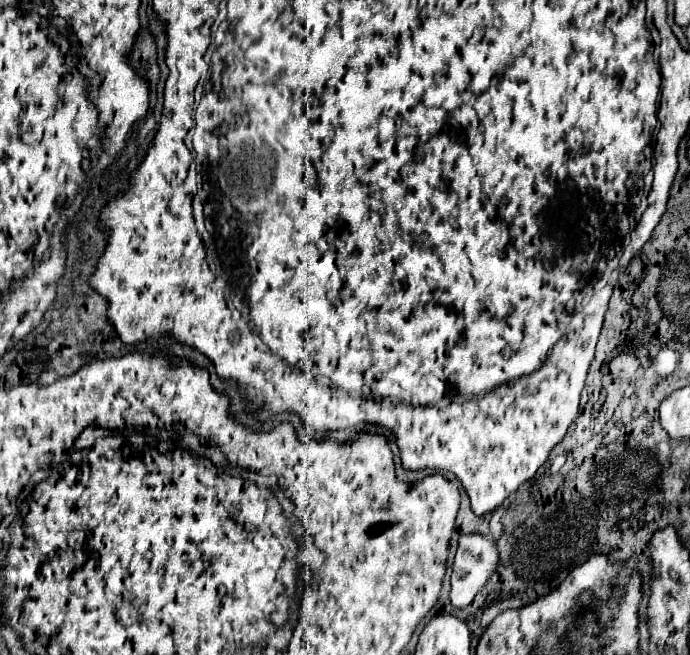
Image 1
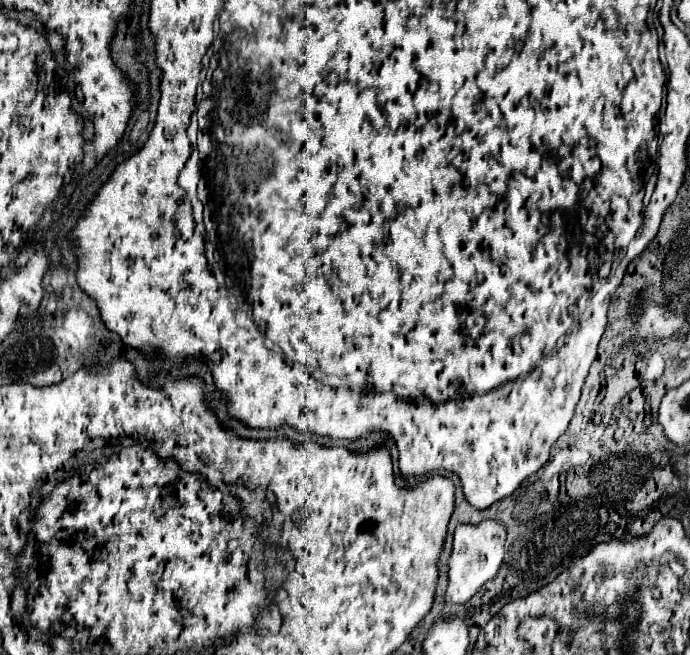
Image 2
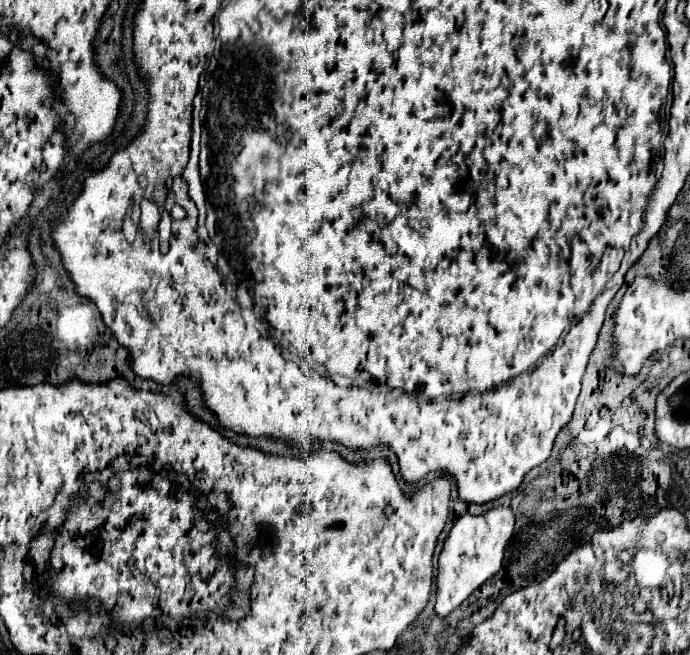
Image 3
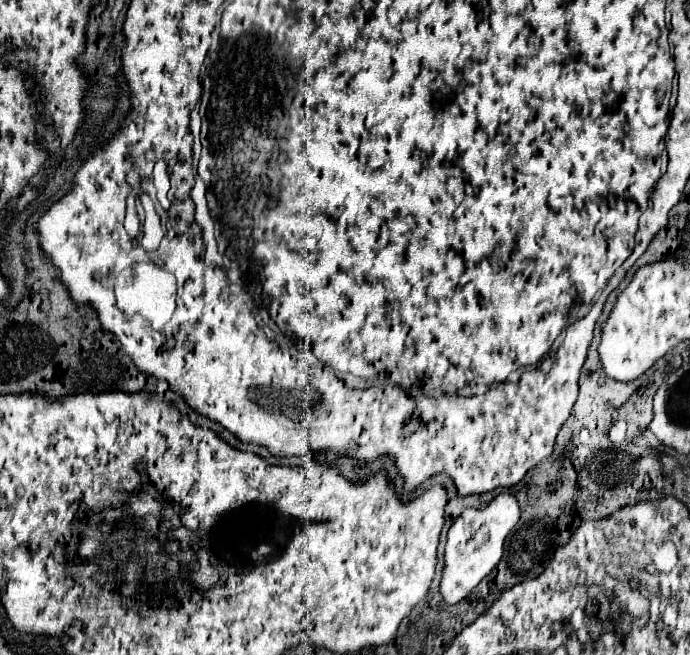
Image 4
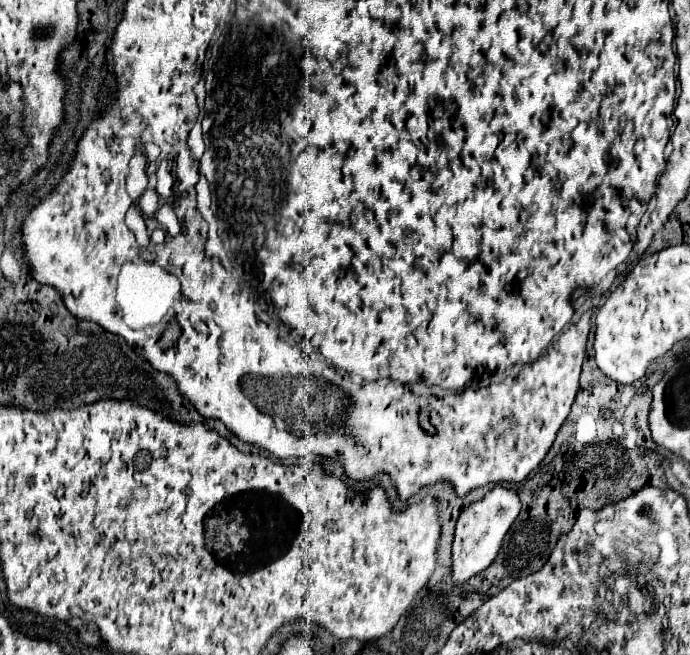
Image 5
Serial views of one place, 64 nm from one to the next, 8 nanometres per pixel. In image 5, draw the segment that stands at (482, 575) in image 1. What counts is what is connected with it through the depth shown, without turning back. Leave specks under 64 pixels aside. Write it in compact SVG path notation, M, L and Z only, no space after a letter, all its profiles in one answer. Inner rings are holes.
M496 486L490 490L480 502L470 504L468 508L462 510L458 524L456 524L456 534L454 534L454 562L452 562L452 572L454 572L454 588L462 590L464 584L480 574L486 566L490 566L500 550L502 538L520 514L520 498L516 490L506 488L506 486Z

